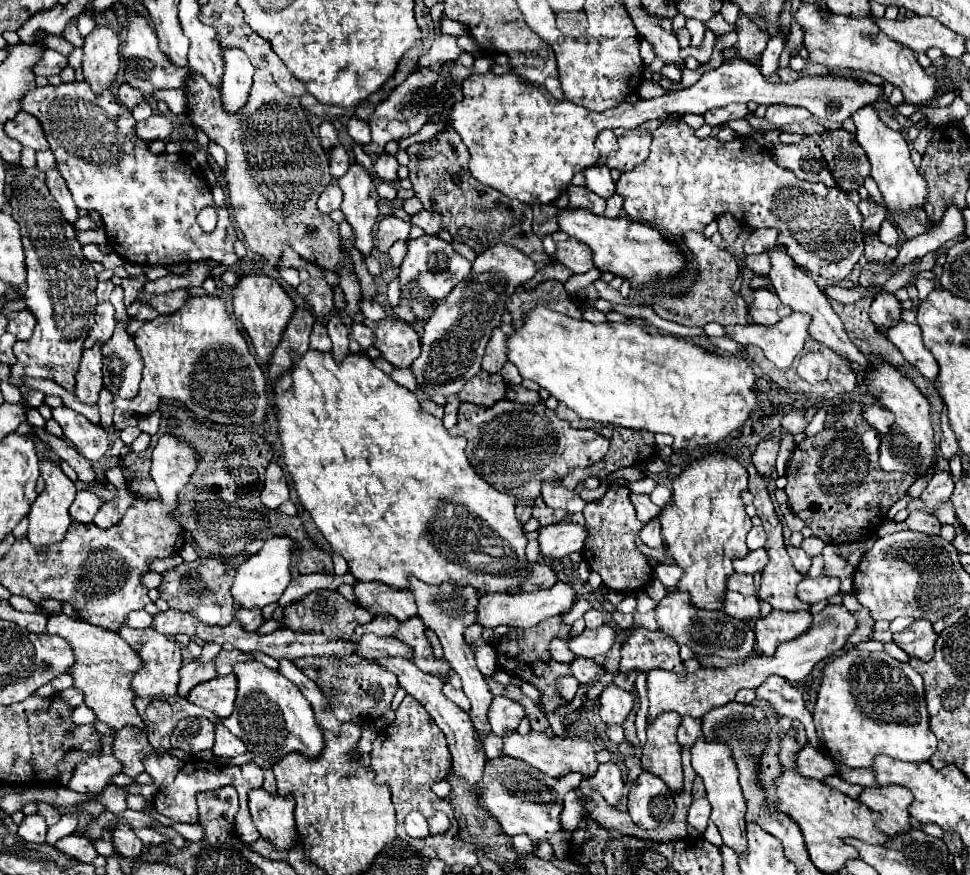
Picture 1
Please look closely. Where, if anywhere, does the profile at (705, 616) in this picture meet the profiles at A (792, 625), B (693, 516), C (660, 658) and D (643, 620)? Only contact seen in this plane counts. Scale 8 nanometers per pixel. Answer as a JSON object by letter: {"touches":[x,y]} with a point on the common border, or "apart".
{"A":{"touches":[754,635]},"B":{"touches":[694,603]},"C":{"touches":[669,635]},"D":{"touches":[655,619]}}

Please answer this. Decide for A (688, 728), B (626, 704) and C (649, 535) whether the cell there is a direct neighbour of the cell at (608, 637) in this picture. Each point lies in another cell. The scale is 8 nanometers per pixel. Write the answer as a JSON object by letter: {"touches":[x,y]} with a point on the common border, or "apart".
{"A":"apart","B":"apart","C":"apart"}

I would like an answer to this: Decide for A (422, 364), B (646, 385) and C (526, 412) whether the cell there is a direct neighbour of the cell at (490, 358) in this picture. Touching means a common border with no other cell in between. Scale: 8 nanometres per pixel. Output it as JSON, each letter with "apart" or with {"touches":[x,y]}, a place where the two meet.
{"A":{"touches":[486,346]},"B":{"touches":[505,349]},"C":"apart"}

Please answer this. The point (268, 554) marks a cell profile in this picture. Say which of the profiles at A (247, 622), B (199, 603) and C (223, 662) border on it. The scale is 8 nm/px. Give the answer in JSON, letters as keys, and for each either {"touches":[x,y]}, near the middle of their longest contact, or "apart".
{"A":{"touches":[251,607]},"B":{"touches":[232,584]},"C":"apart"}

